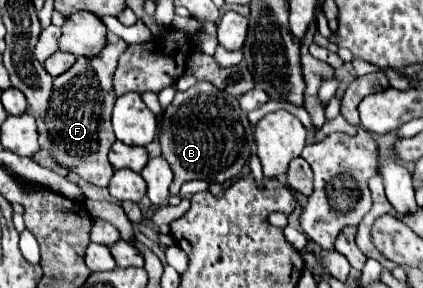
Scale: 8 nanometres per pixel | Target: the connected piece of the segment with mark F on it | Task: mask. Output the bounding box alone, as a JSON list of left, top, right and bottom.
[47,34,127,186]

